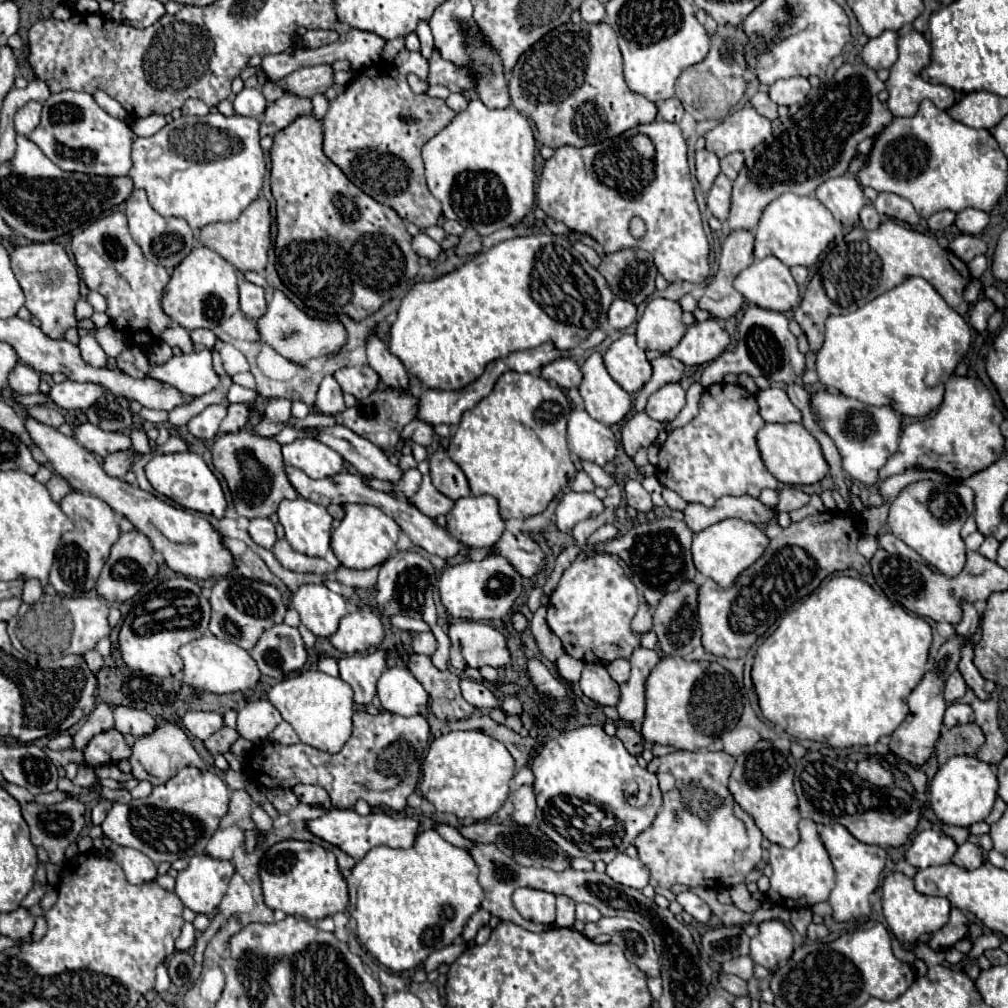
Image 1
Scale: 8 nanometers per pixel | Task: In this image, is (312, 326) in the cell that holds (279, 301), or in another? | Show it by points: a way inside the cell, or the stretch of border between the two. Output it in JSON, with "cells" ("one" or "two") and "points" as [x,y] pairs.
{"cells":"one","points":[[294,314]]}

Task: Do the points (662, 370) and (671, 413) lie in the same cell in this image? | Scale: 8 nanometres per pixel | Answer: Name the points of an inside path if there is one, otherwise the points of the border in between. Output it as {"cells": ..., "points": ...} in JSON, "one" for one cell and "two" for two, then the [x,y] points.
{"cells":"two","points":[[644,412],[644,410],[646,409],[648,398],[655,391],[657,391],[657,389],[660,389],[663,385],[666,385],[667,383],[679,382]]}

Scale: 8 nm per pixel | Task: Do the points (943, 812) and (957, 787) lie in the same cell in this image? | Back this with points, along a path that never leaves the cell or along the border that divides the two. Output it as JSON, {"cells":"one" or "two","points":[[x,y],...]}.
{"cells":"one","points":[[953,802]]}

